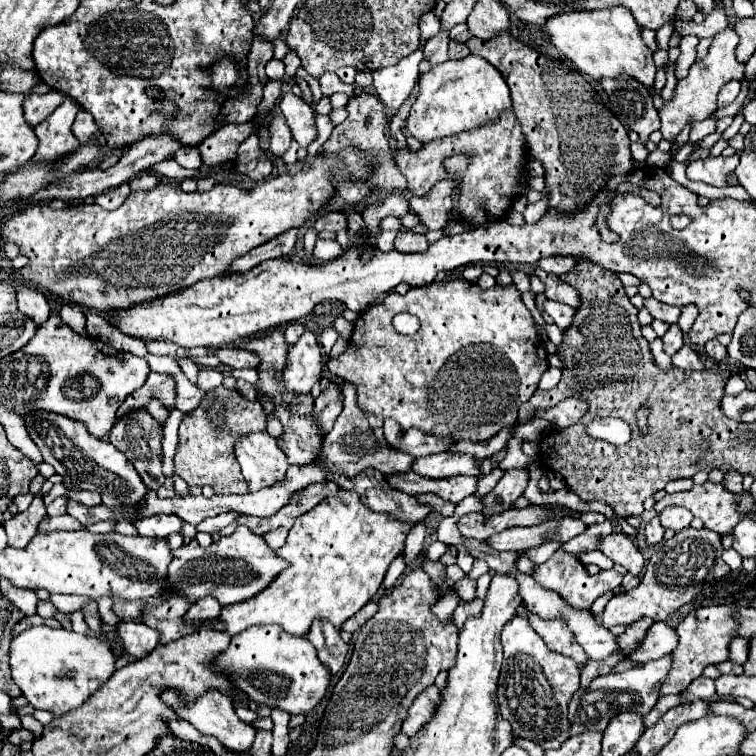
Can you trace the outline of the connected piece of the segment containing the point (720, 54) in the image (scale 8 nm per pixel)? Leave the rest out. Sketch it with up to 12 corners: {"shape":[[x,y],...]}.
{"shape":[[736,30],[712,38],[660,110],[666,140],[716,112],[716,96],[744,78]]}

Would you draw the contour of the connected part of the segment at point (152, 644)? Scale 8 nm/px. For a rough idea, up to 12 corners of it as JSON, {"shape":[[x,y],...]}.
{"shape":[[120,622],[126,652],[144,658],[158,646],[156,630]]}

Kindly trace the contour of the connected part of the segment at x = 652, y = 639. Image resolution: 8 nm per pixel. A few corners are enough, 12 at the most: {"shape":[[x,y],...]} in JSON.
{"shape":[[654,622],[628,658],[638,664],[672,654],[678,638]]}

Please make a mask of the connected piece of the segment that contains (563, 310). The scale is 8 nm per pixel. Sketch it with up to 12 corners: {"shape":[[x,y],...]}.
{"shape":[[544,302],[544,312],[562,332],[572,326],[576,310],[570,306]]}

